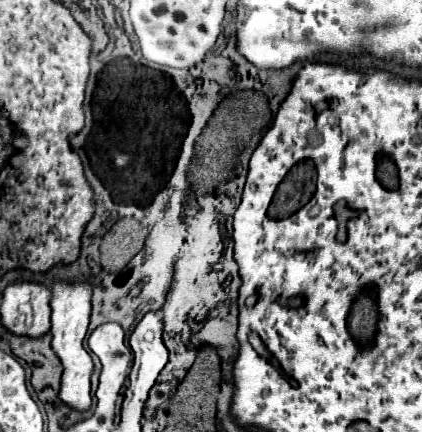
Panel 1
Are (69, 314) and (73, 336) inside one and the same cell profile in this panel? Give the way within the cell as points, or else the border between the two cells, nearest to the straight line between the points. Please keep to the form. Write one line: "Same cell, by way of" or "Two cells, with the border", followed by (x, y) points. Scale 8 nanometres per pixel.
Same cell, by way of (72, 324)

